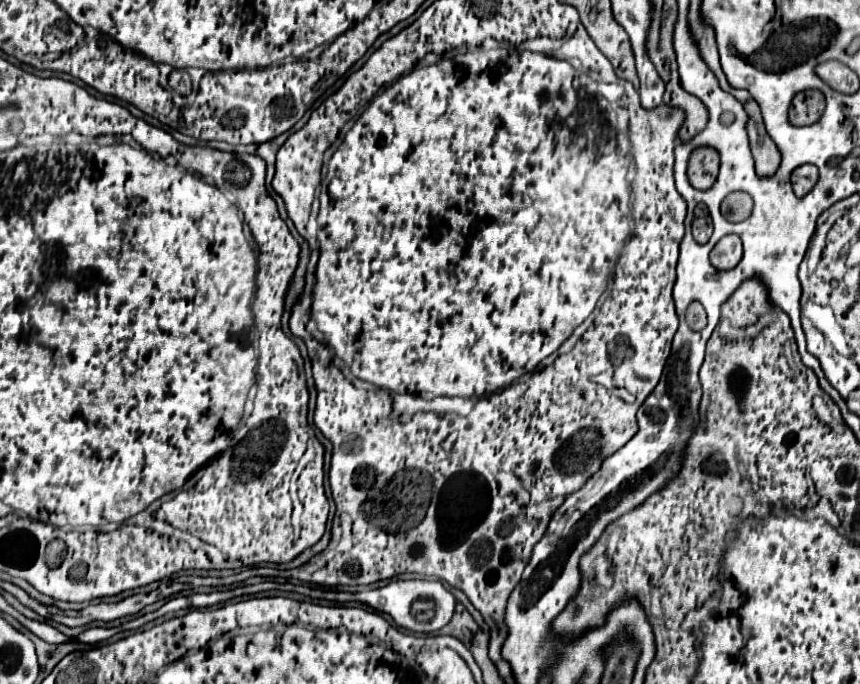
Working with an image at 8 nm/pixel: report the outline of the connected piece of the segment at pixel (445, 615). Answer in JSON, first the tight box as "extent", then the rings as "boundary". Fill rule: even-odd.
{"extent":[368,579,456,633],"boundary":[[[414,579],[414,581],[392,581],[386,587],[368,591],[368,605],[382,613],[388,613],[398,627],[404,627],[414,633],[432,633],[450,623],[456,599],[440,581]]]}

